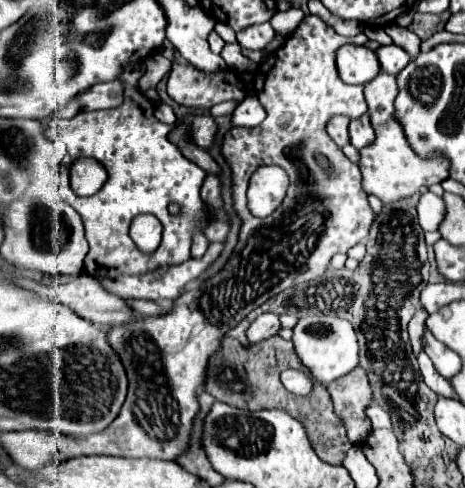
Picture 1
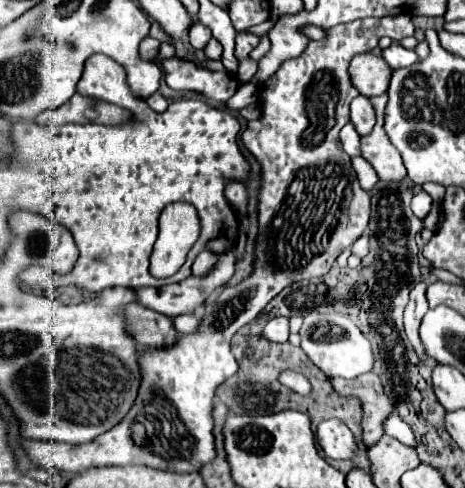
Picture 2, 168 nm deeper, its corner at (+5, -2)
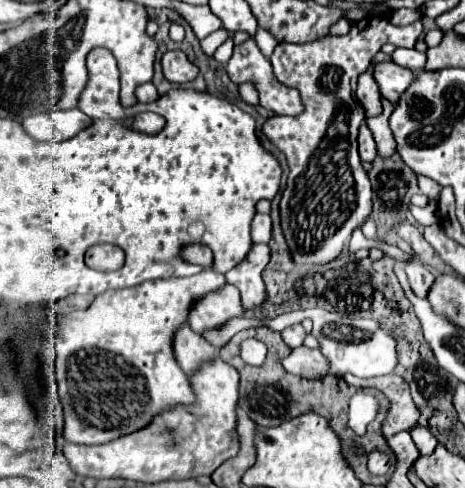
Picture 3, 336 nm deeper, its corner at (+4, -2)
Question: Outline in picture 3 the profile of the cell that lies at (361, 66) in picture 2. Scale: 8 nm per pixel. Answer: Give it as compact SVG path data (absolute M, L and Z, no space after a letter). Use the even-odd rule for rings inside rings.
M384 61L384 63L376 63L374 69L374 77L380 85L382 95L390 101L390 103L398 103L400 95L414 83L416 75L412 69L400 67L394 61Z

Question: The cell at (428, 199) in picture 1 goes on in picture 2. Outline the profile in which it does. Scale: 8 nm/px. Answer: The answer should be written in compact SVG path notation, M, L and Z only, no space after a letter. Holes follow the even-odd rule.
M419 191L419 193L413 197L413 201L411 201L411 209L413 209L413 213L415 213L419 219L425 219L425 217L429 215L429 211L431 211L431 203L433 203L431 195L427 195L425 191Z

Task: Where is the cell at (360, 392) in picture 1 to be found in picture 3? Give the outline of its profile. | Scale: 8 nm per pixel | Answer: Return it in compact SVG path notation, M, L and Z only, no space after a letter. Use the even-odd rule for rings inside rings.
M390 375L390 403L392 409L382 425L386 439L390 439L400 431L410 431L412 427L418 425L420 417L420 411L412 401L408 383L398 375Z

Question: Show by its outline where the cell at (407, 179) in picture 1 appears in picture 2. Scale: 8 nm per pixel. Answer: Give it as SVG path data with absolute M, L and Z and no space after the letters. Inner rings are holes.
M387 95L371 97L371 105L377 113L377 123L373 131L361 137L361 157L371 163L377 177L385 183L395 183L407 177L405 165L401 161L399 151L391 145L385 129L383 129L383 109L387 103Z

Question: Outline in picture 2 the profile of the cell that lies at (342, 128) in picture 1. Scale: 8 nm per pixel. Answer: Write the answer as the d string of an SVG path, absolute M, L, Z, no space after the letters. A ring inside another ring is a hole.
M347 123L341 131L339 131L339 139L341 139L341 145L343 145L343 151L347 155L359 155L359 135L357 131L353 129L351 123Z

